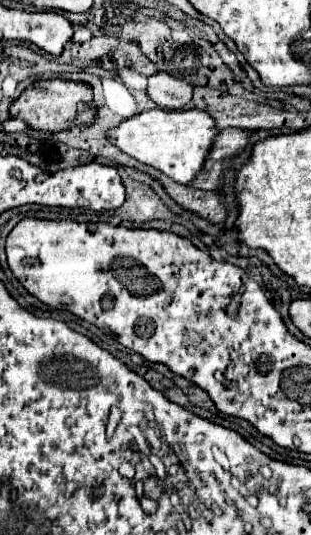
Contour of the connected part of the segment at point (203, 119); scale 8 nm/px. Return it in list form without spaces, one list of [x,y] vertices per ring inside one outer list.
[[[147,109],[141,111],[117,127],[107,131],[107,139],[117,145],[127,155],[137,161],[159,169],[173,181],[187,185],[201,171],[205,157],[213,145],[213,137],[217,135],[217,127],[207,113],[201,111],[165,111],[165,109]]]

